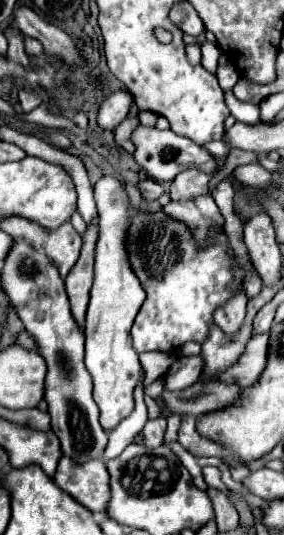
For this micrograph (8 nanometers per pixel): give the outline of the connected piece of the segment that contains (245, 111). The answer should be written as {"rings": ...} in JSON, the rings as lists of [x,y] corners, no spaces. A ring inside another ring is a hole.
{"rings":[[[231,90],[225,92],[225,104],[239,122],[245,122],[245,124],[257,124],[259,122],[259,106],[251,104],[251,102],[239,102]]]}

